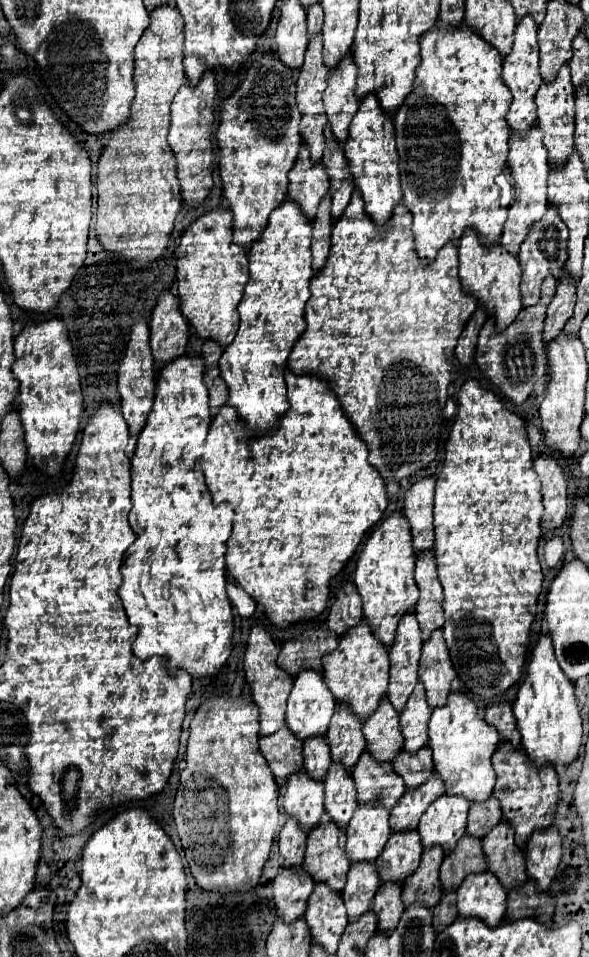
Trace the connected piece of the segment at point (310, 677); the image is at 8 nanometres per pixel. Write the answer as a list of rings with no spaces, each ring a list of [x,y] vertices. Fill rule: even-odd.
[[[303,670],[293,680],[293,690],[287,700],[287,726],[299,738],[325,736],[335,710],[335,698],[323,684],[323,676],[313,670]]]

